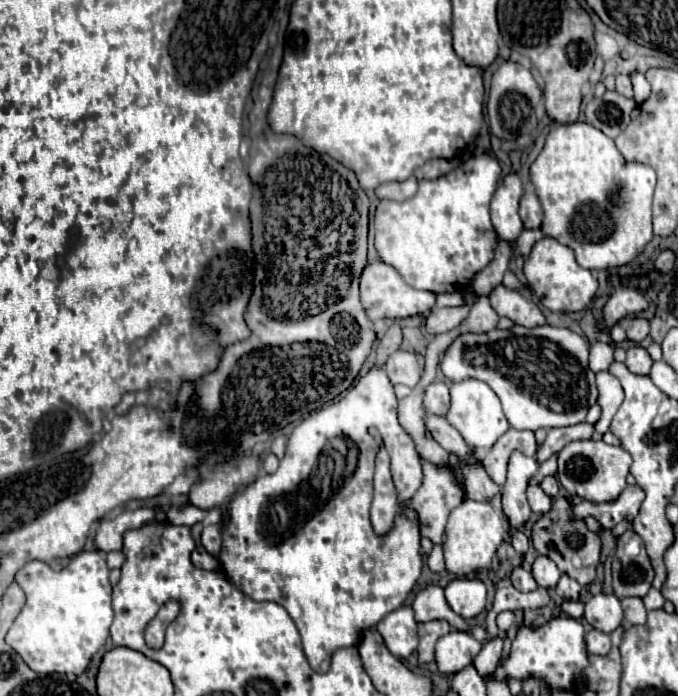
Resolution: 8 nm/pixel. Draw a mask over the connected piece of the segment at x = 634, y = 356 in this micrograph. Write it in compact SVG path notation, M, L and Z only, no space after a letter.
M631 346L631 348L627 350L625 366L627 366L633 374L637 374L637 376L649 376L651 366L653 366L653 360L651 360L651 356L647 354L645 348L641 348L641 346Z

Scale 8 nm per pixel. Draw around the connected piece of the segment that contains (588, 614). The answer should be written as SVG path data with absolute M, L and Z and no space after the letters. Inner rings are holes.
M597 594L585 604L585 620L601 632L611 634L623 624L621 600L615 594Z

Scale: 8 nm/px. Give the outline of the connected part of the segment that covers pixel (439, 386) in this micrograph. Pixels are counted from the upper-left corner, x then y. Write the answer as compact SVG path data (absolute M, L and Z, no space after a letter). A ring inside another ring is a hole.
M433 382L425 390L423 404L425 404L425 410L429 414L445 416L449 412L449 386L445 382Z

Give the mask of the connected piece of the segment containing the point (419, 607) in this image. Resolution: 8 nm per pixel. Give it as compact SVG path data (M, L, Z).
M427 586L421 592L417 592L415 600L413 600L413 610L415 610L415 620L417 622L431 622L431 620L447 620L453 628L457 630L471 630L475 634L475 638L483 640L485 630L481 628L481 632L477 628L471 628L459 614L455 614L443 594L441 586Z

